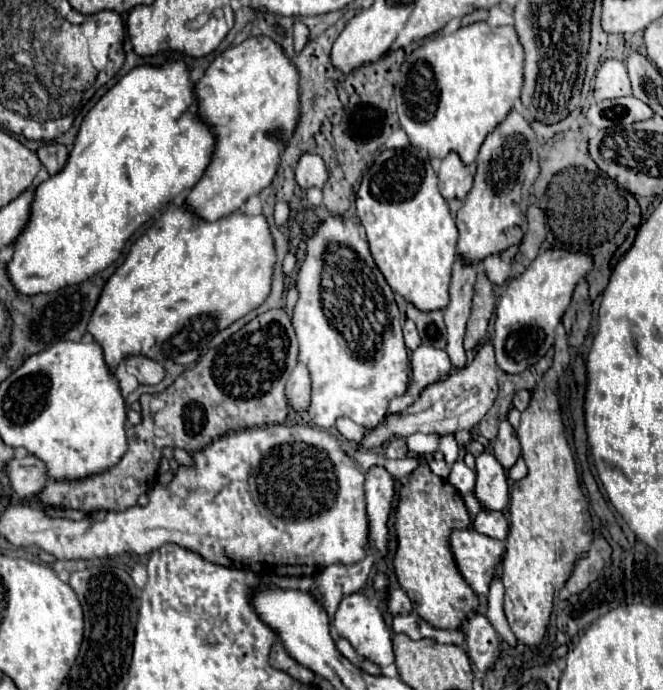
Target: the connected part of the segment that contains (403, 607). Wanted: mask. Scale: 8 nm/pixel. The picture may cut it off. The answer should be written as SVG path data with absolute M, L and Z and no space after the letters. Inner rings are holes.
M391 589L387 593L387 611L391 615L409 615L413 611L411 599L403 589Z

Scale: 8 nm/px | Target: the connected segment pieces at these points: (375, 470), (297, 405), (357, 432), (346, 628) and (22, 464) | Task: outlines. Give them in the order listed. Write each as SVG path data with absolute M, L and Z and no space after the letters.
M371 467L365 473L365 499L369 517L369 537L375 541L379 555L387 551L387 519L393 509L395 483L383 467Z
M297 363L291 373L291 379L287 383L287 397L289 397L289 405L295 411L303 411L309 407L311 379L309 379L309 371L303 363Z
M339 417L339 419L335 421L335 429L337 429L347 441L355 441L355 443L359 443L359 441L363 439L363 435L365 435L365 429L361 429L357 423L353 423L353 421L347 419L347 417Z
M363 593L347 595L347 597L341 601L341 605L339 605L337 613L335 613L333 625L335 625L337 633L339 633L343 639L347 639L359 655L363 655L365 659L373 661L377 667L383 669L383 667L387 667L387 665L391 665L391 663L395 661L393 643L391 643L391 631L389 631L389 627L385 625L381 611L379 611Z
M31 455L9 459L3 473L9 477L9 483L19 499L35 499L35 495L49 481L43 463Z

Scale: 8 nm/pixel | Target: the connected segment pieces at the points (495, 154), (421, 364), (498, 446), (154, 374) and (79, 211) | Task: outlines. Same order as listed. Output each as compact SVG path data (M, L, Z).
M517 111L511 113L485 137L477 155L477 175L461 211L457 213L459 245L457 253L469 261L481 261L491 253L501 253L513 243L521 243L527 229L525 211L529 207L529 187L539 175L539 141L529 121Z
M419 345L411 357L411 383L405 395L395 397L391 401L391 407L387 413L397 413L405 407L409 407L411 403L415 403L421 395L421 391L435 383L441 381L449 375L451 371L451 361L447 357L447 353L443 349L435 349L435 347L427 347L427 345Z
M501 421L501 425L499 425L499 435L497 435L495 445L493 445L493 455L505 471L511 469L521 455L521 447L519 447L515 429L511 427L509 421Z
M141 355L125 359L125 365L127 365L127 373L135 375L141 385L157 385L165 377L165 369L161 367L161 363Z
M167 61L163 67L141 65L123 75L85 115L65 167L35 187L25 229L13 241L13 257L7 275L21 295L59 291L81 283L109 267L123 251L125 241L163 203L191 189L203 175L213 153L213 133L197 117L193 83L183 61Z

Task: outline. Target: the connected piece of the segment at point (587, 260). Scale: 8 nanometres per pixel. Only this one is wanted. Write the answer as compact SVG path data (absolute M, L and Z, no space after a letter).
M547 249L535 257L523 275L511 279L507 291L499 299L493 323L493 347L497 365L505 373L521 373L535 365L553 345L555 327L561 323L571 303L573 289L581 277L593 267L593 257L585 251Z

